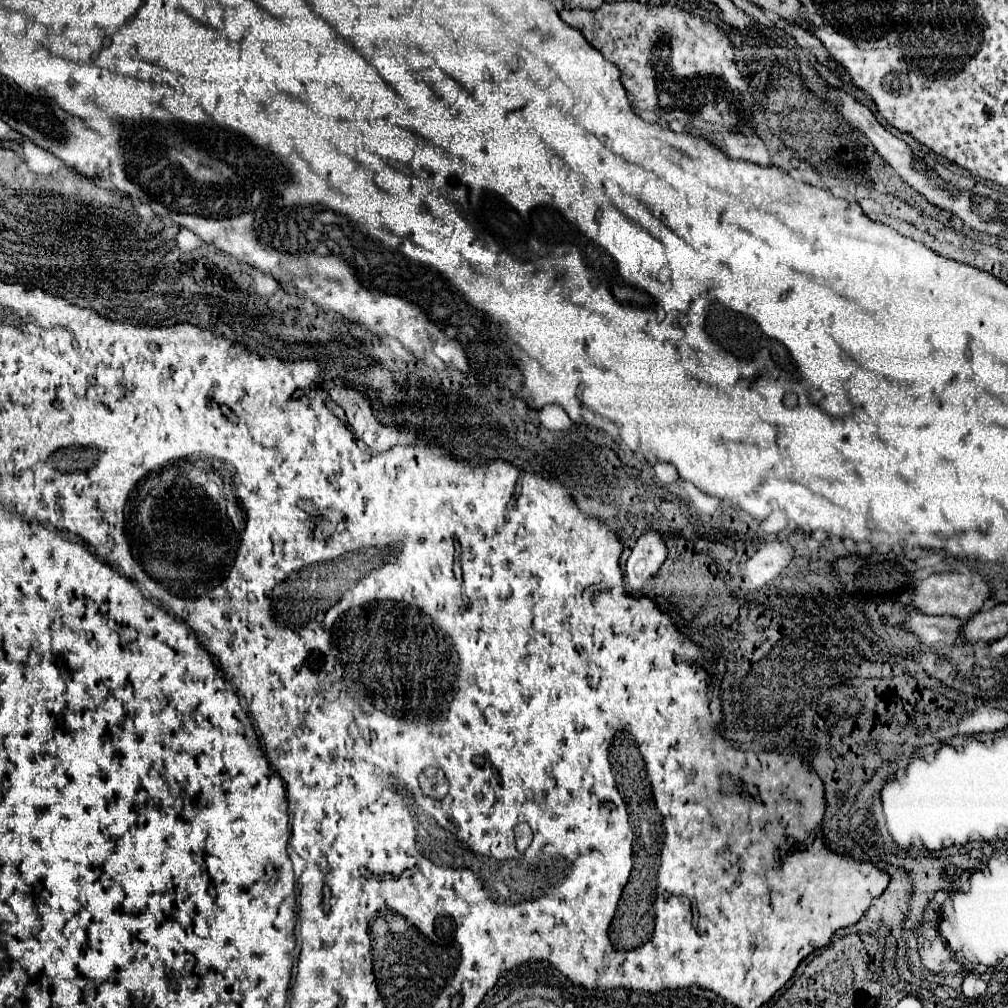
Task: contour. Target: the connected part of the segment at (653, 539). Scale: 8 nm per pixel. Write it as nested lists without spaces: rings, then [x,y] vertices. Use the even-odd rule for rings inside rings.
[[[660,531],[644,533],[626,561],[626,585],[630,593],[642,591],[642,587],[658,573],[666,559],[666,545]]]

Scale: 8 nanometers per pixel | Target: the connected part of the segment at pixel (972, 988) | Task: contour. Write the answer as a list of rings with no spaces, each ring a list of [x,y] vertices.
[[[974,973],[966,975],[966,979],[962,983],[962,991],[968,999],[982,999],[986,995],[986,989],[988,989],[988,985]]]

